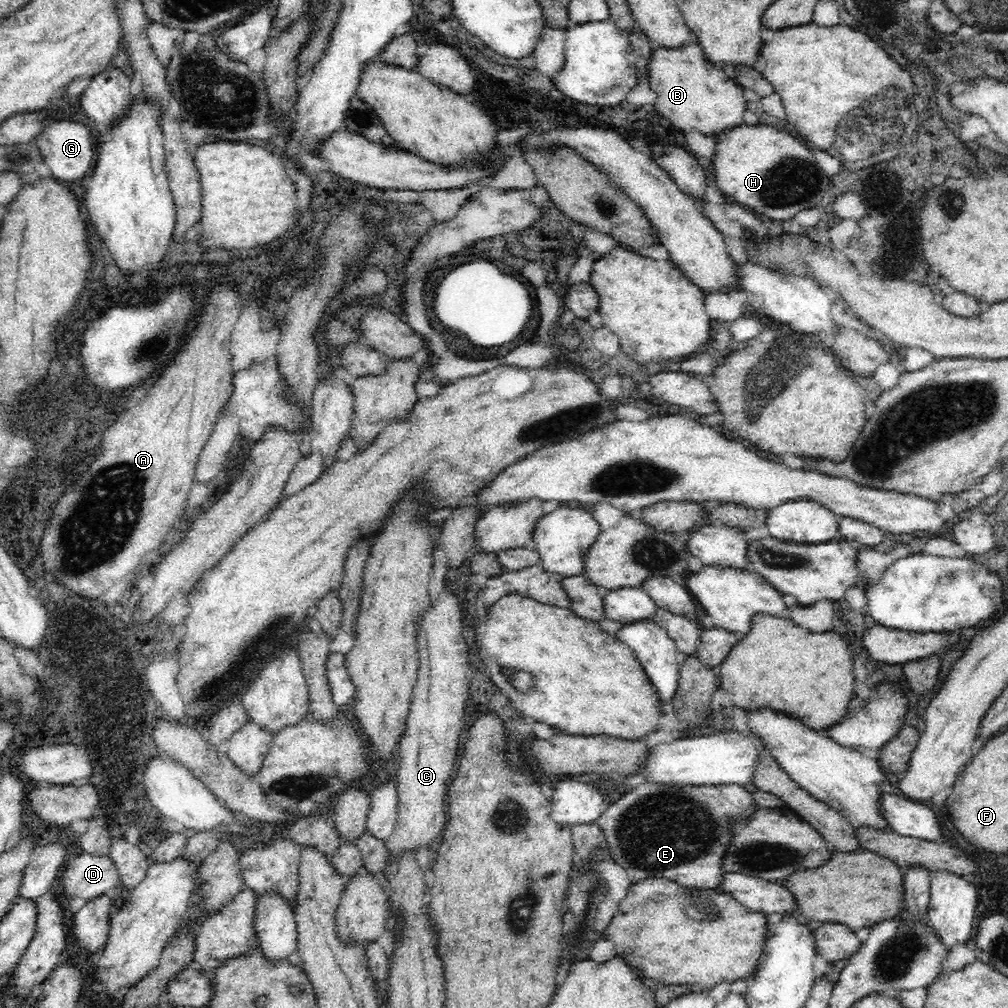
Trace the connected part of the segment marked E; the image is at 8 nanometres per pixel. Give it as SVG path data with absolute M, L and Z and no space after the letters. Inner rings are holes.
M641 780L637 782L642 784L632 792L626 792L602 812L604 816L599 822L615 862L627 870L632 882L664 876L694 888L719 889L730 893L748 910L765 915L778 913L786 917L799 910L799 902L796 895L782 883L788 882L793 874L816 870L833 859L835 850L817 828L787 807L760 807L753 790L748 790L744 785L678 786Z

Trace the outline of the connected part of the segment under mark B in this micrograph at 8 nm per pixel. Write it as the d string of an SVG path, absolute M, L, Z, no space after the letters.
M638 30L630 33L629 41L636 54L636 78L649 80L657 94L655 109L680 132L699 132L717 138L745 124L744 112L748 108L746 88L728 77L718 64L708 60L699 44L687 43L674 50L659 46L653 50L651 40Z

